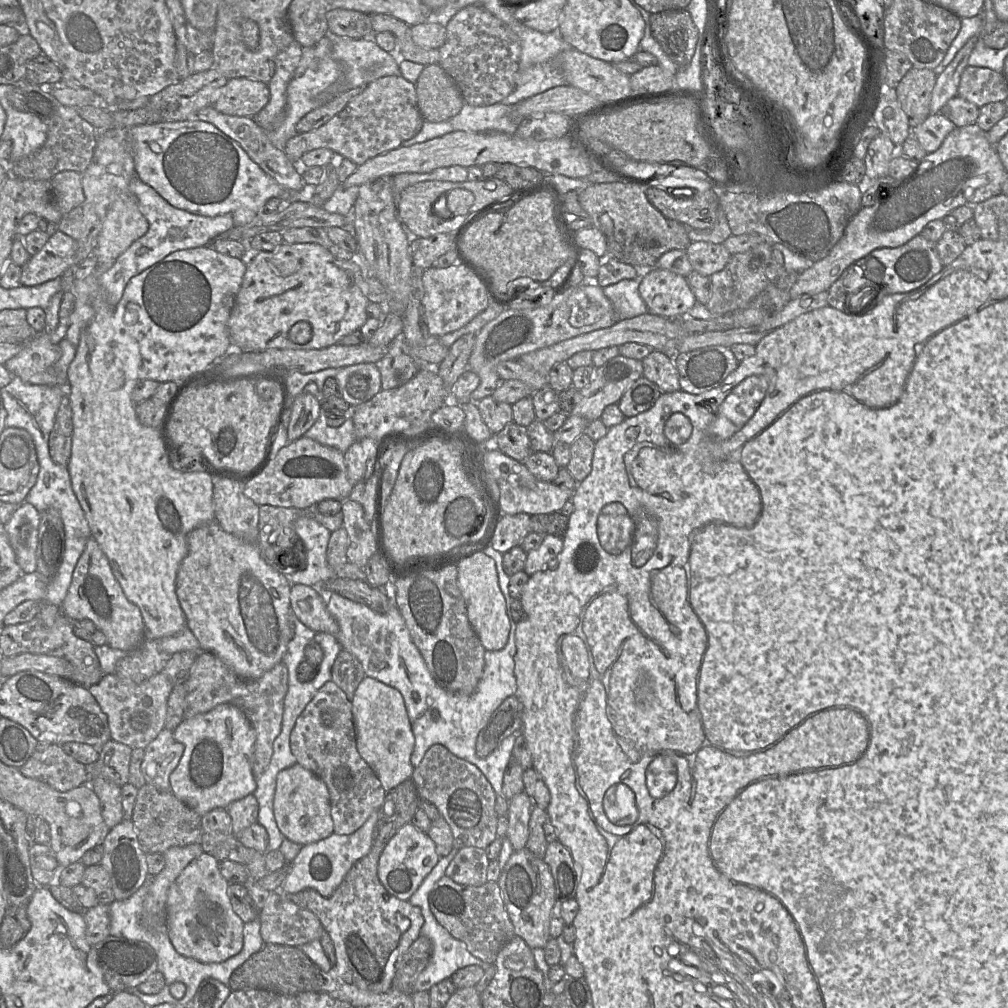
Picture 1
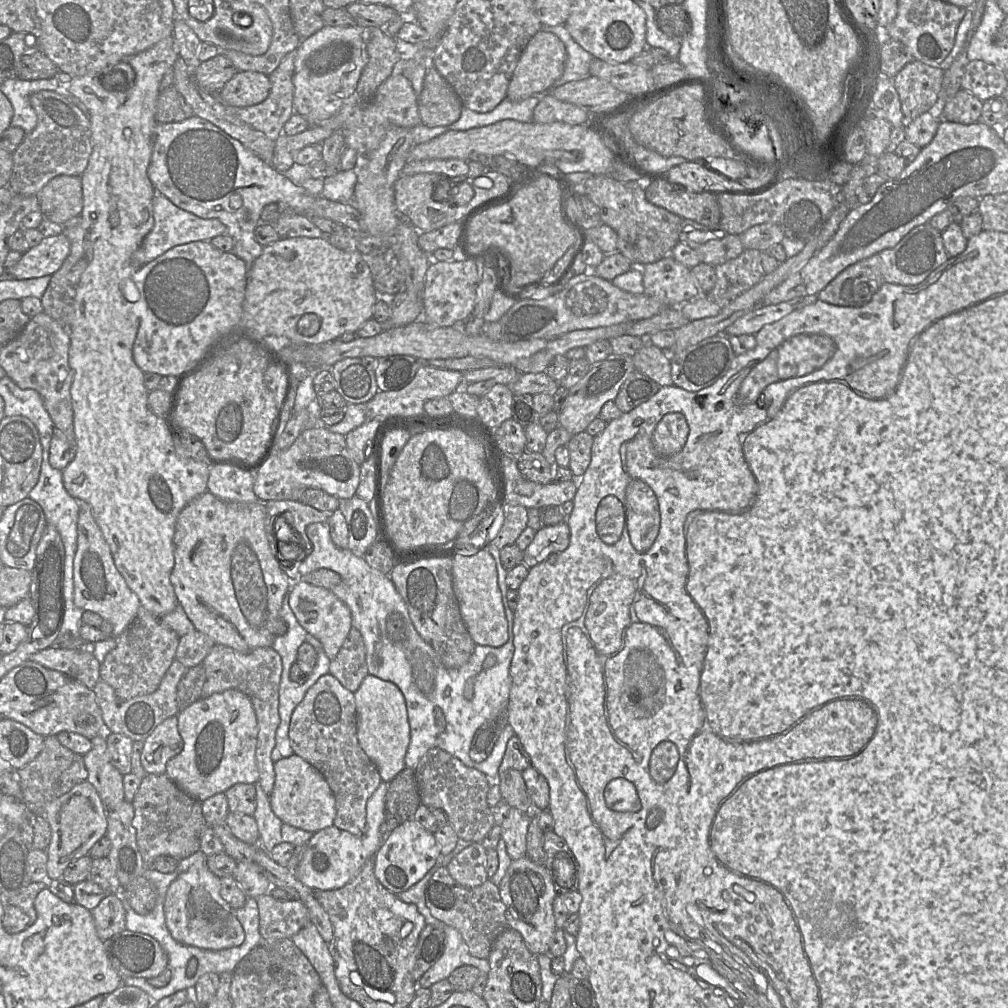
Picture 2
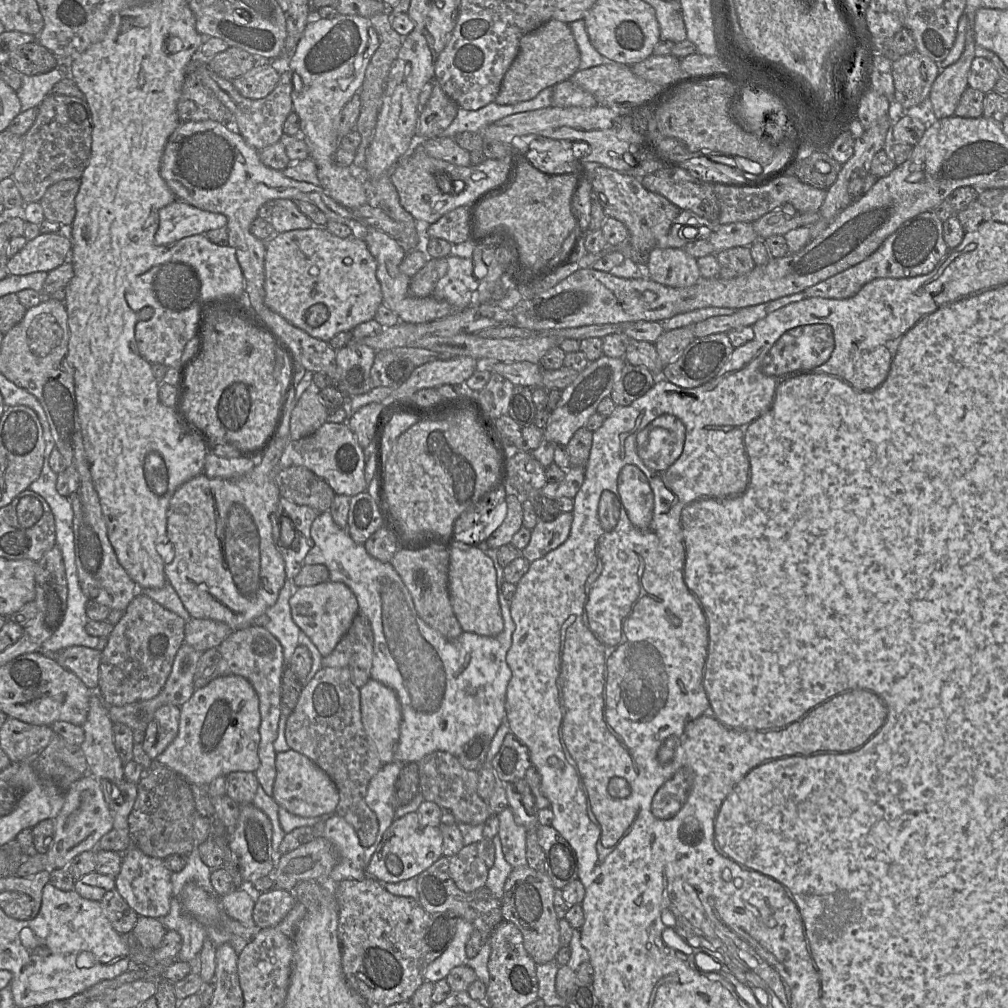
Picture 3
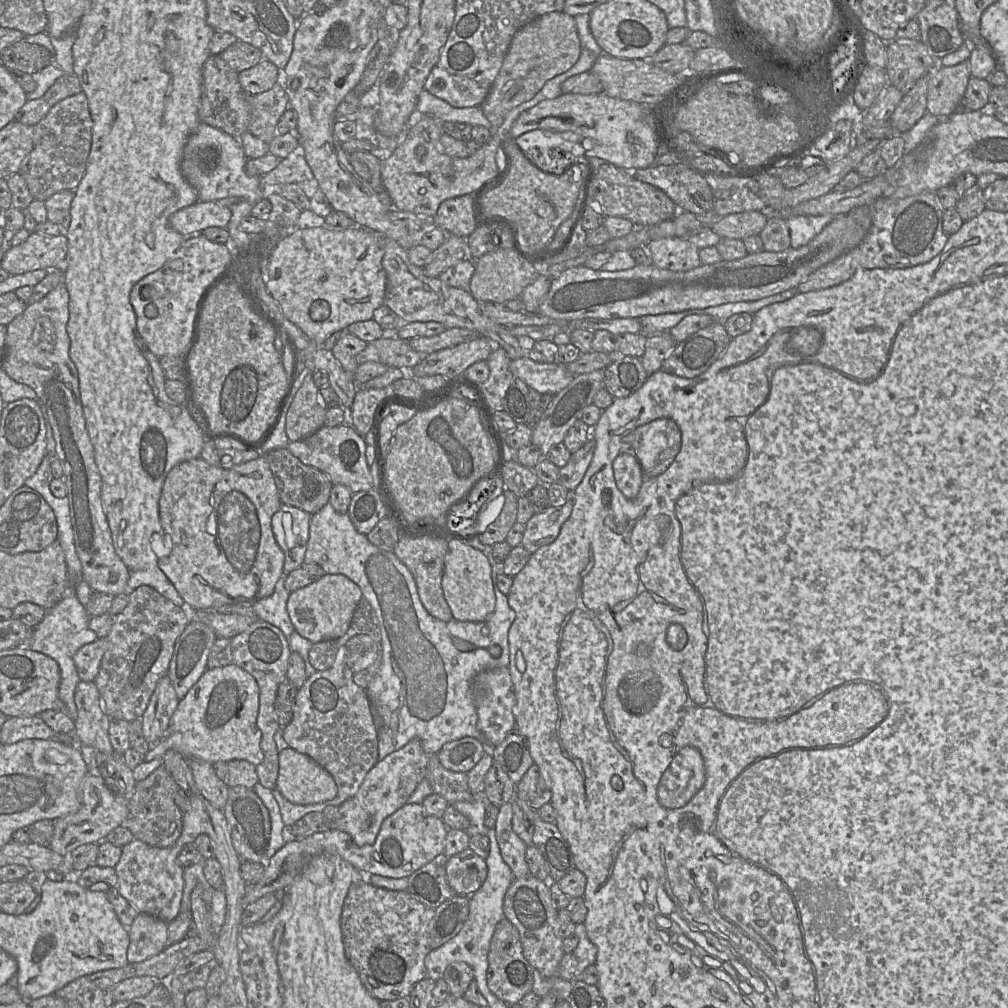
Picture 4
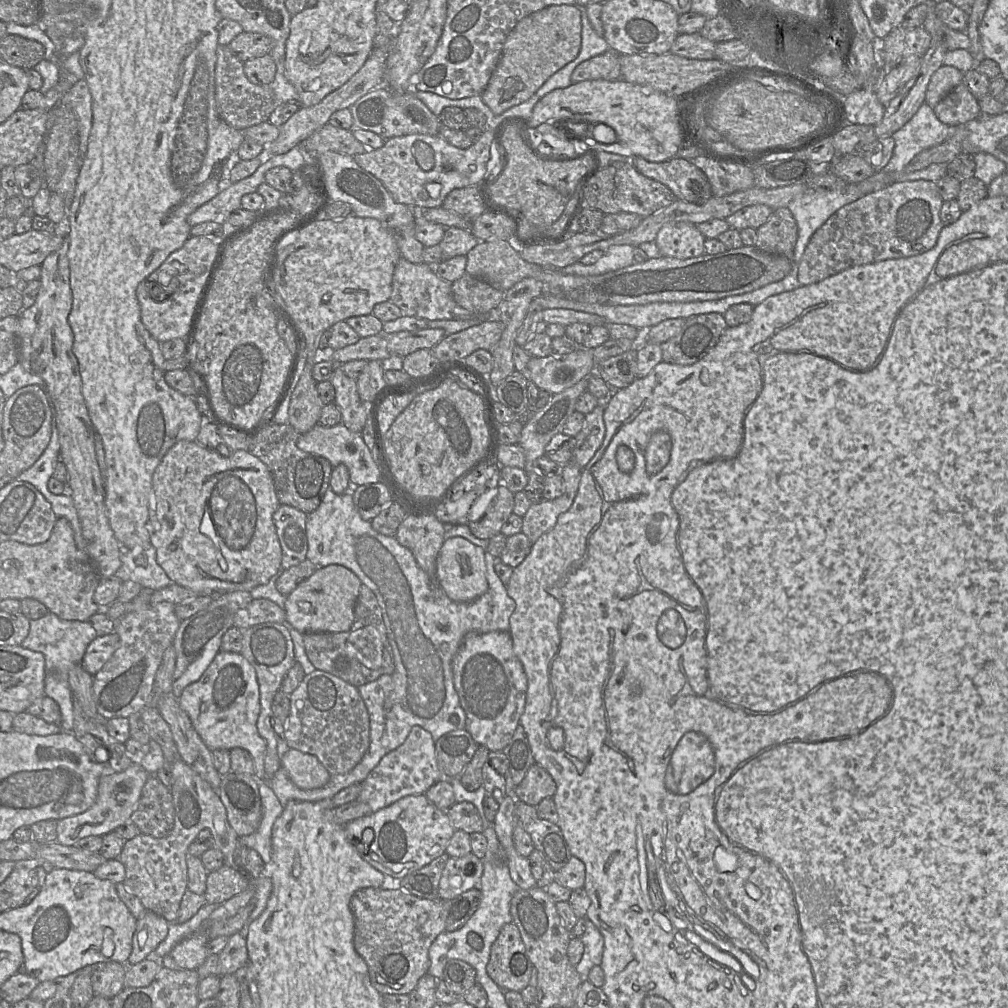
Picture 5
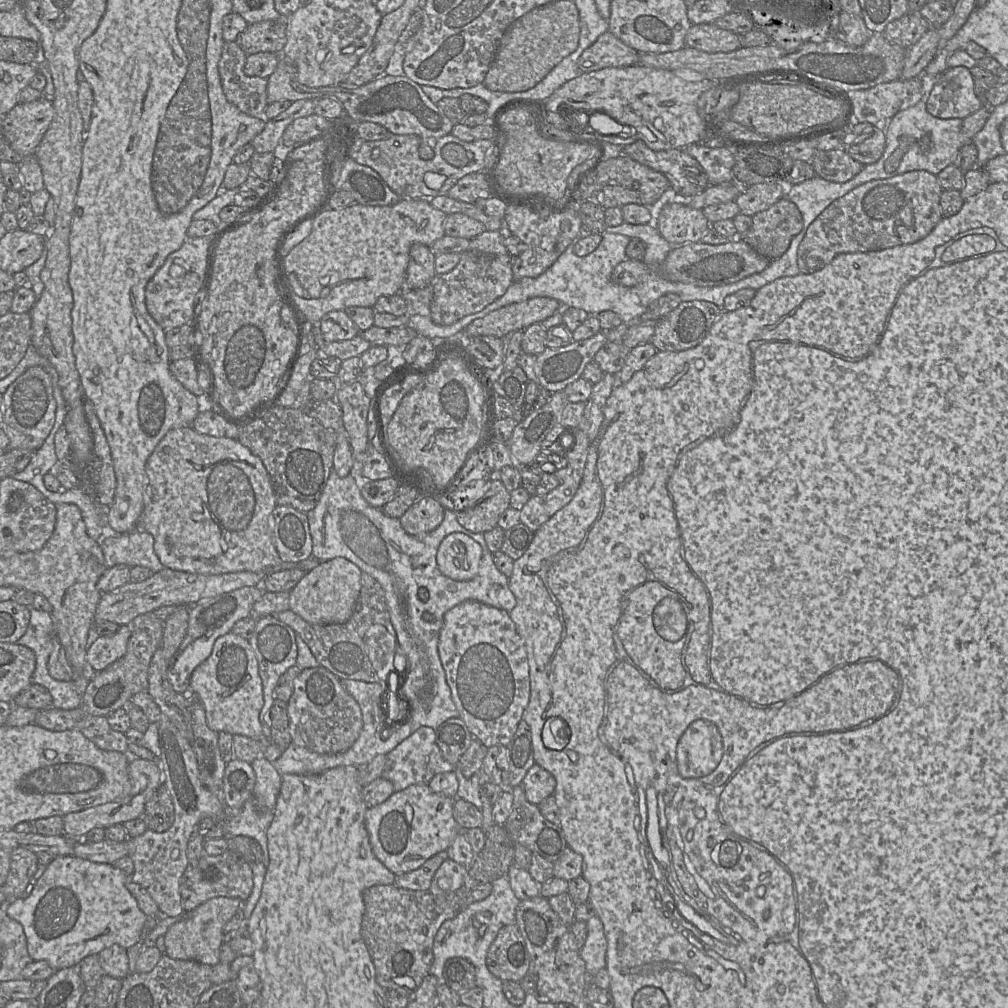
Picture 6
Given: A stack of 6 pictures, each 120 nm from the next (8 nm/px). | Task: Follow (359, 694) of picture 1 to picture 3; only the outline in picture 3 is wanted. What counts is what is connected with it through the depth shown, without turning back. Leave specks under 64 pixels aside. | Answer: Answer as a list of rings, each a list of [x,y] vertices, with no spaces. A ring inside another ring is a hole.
[[[371,678],[360,688],[360,702],[362,724],[367,737],[383,764],[393,762],[402,721],[397,694]]]

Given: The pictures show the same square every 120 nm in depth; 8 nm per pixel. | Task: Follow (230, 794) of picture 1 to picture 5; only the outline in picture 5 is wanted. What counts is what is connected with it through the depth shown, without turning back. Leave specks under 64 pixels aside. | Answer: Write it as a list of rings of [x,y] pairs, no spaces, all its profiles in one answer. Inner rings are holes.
[[[220,650],[200,679],[188,685],[181,696],[178,697],[178,700],[202,741],[211,751],[220,749],[230,751],[233,748],[247,750],[254,760],[254,777],[258,780],[266,780],[264,769],[266,743],[257,729],[261,709],[259,684],[254,667],[241,653]]]

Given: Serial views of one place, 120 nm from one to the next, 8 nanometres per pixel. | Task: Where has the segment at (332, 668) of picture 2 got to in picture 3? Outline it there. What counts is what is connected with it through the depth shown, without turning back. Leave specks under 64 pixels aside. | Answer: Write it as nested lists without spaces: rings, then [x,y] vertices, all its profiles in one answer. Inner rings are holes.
[[[362,612],[355,615],[350,628],[334,650],[322,658],[322,667],[347,667],[353,684],[362,688],[371,679],[374,635],[371,623]]]

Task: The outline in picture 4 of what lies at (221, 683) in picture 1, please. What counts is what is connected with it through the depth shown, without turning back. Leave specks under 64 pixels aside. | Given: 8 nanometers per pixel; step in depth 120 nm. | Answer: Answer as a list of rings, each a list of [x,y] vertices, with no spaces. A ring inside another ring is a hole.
[[[257,620],[245,631],[231,638],[232,664],[235,664],[251,674],[259,687],[259,712],[257,726],[262,733],[260,746],[264,758],[256,766],[259,783],[273,790],[276,788],[279,772],[279,751],[277,749],[274,735],[279,729],[277,714],[275,711],[275,699],[280,683],[286,678],[289,656],[291,649],[289,641],[283,632],[276,626]]]

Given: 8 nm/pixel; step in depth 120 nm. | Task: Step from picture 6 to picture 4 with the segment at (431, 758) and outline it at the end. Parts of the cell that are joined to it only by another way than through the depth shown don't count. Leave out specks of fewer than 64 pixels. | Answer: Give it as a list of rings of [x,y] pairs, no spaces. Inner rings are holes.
[[[417,738],[411,739],[401,749],[394,751],[382,760],[379,760],[366,774],[357,793],[339,805],[338,819],[335,821],[335,829],[348,833],[353,842],[359,847],[373,844],[383,821],[406,804],[417,785],[425,779],[428,760],[429,755],[423,751],[421,742]]]

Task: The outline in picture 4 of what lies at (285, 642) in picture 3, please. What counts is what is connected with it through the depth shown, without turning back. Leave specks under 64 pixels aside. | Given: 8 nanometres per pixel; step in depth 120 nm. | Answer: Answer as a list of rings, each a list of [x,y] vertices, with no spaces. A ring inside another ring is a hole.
[[[285,573],[282,574],[275,585],[274,592],[270,596],[256,601],[252,606],[225,604],[200,610],[256,617],[258,620],[268,622],[279,628],[289,641],[289,637],[295,631],[295,628],[287,611],[287,601],[291,592],[285,588],[284,582],[286,575]]]

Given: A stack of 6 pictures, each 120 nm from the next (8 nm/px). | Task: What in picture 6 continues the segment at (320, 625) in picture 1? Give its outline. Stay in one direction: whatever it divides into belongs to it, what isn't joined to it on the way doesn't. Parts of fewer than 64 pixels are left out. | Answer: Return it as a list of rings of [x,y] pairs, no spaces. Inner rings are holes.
[[[343,557],[323,561],[289,593],[289,609],[312,624],[341,624],[351,617],[361,589],[361,569]]]

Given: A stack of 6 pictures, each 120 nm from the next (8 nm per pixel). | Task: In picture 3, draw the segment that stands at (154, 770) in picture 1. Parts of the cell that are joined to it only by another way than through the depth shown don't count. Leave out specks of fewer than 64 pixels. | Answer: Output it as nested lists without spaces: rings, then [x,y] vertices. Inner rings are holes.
[[[164,705],[158,708],[145,730],[143,749],[155,762],[167,746],[176,738],[179,728],[180,708]]]

